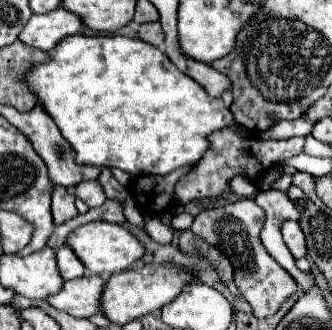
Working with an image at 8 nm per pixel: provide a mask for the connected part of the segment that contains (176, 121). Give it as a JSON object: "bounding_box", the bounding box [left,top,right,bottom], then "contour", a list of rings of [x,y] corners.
{"bounding_box":[24,35,248,175],"contour":[[[70,35],[66,39],[62,39],[50,53],[50,59],[46,63],[34,65],[32,69],[26,71],[24,75],[24,83],[28,85],[28,89],[36,95],[38,105],[54,119],[54,123],[58,125],[60,133],[64,135],[64,139],[72,145],[72,149],[76,151],[76,163],[78,165],[96,165],[96,167],[120,167],[122,171],[130,173],[130,175],[168,175],[170,171],[184,167],[184,165],[192,165],[198,163],[208,147],[208,139],[206,135],[210,135],[216,129],[222,127],[236,127],[238,131],[248,133],[242,125],[238,125],[230,113],[230,109],[224,107],[224,103],[220,99],[212,99],[206,91],[202,91],[202,87],[194,81],[184,77],[180,71],[176,71],[176,65],[156,47],[140,41],[140,39],[132,39],[132,37],[122,37],[122,35],[112,35],[112,37],[84,37],[84,35]]]}

